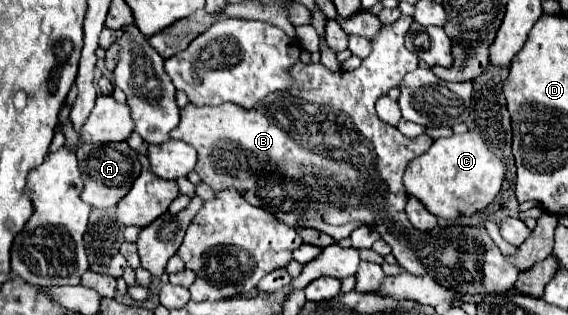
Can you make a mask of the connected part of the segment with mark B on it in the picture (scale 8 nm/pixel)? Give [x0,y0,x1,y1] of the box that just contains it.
[171,16,519,298]

